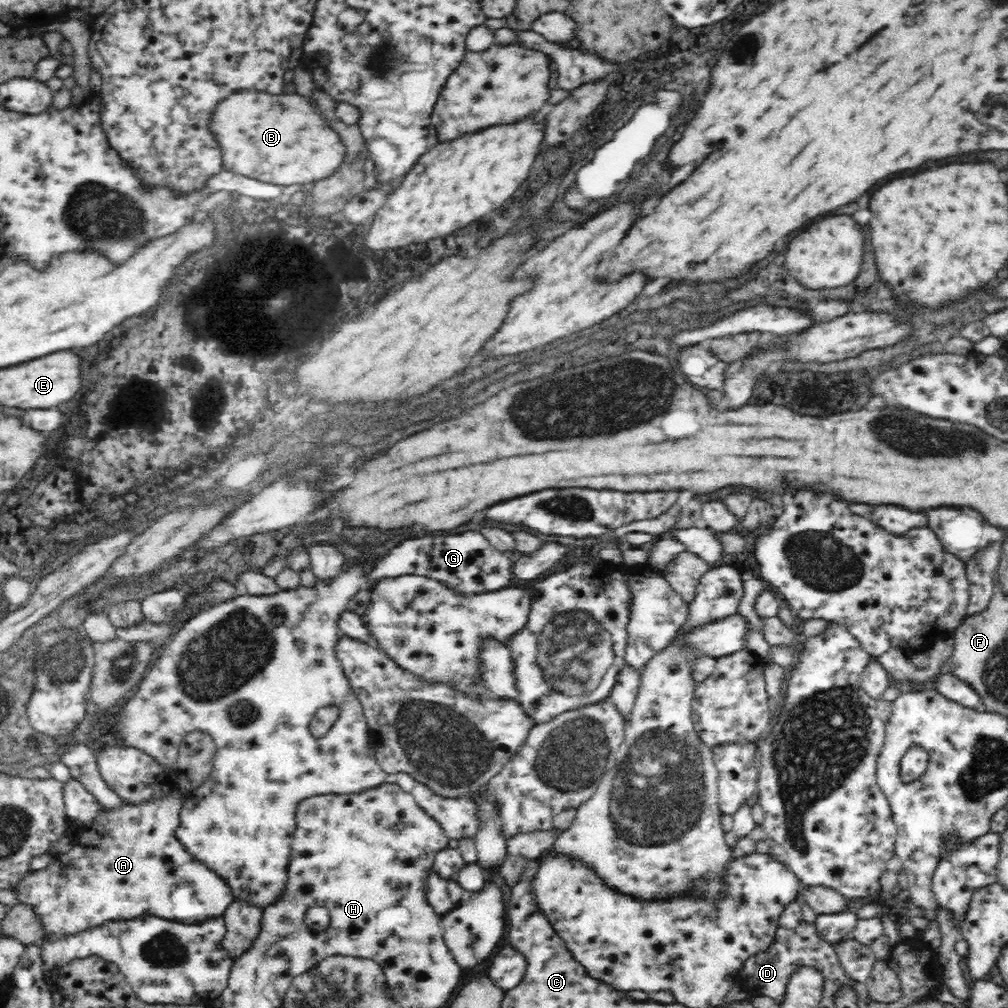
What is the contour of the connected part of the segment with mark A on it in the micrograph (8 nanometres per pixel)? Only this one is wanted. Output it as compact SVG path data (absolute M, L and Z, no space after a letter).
M172 795L167 799L130 804L116 810L105 808L99 821L94 818L94 824L78 824L79 831L72 836L71 849L58 854L58 858L46 868L28 873L16 886L21 902L35 906L47 934L80 932L106 920L134 918L140 914L154 914L172 920L176 918L182 922L202 922L219 917L234 896L219 875L196 862L175 838L178 810L183 800Z

